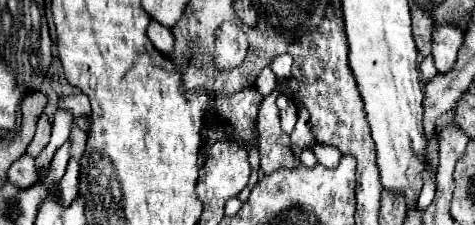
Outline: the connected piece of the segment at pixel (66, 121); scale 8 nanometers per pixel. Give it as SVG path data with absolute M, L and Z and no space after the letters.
M58 108L56 116L54 116L54 124L52 124L52 138L46 144L46 148L40 152L40 156L36 158L36 168L40 170L42 166L48 164L48 160L54 156L54 152L68 140L72 130L72 112L66 108Z

